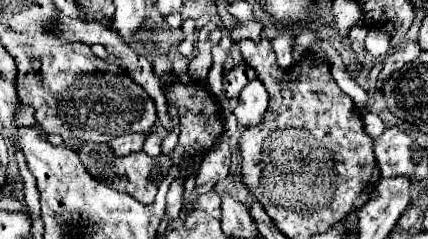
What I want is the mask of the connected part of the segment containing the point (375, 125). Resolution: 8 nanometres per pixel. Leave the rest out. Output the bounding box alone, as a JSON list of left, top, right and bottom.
[363,113,385,141]

